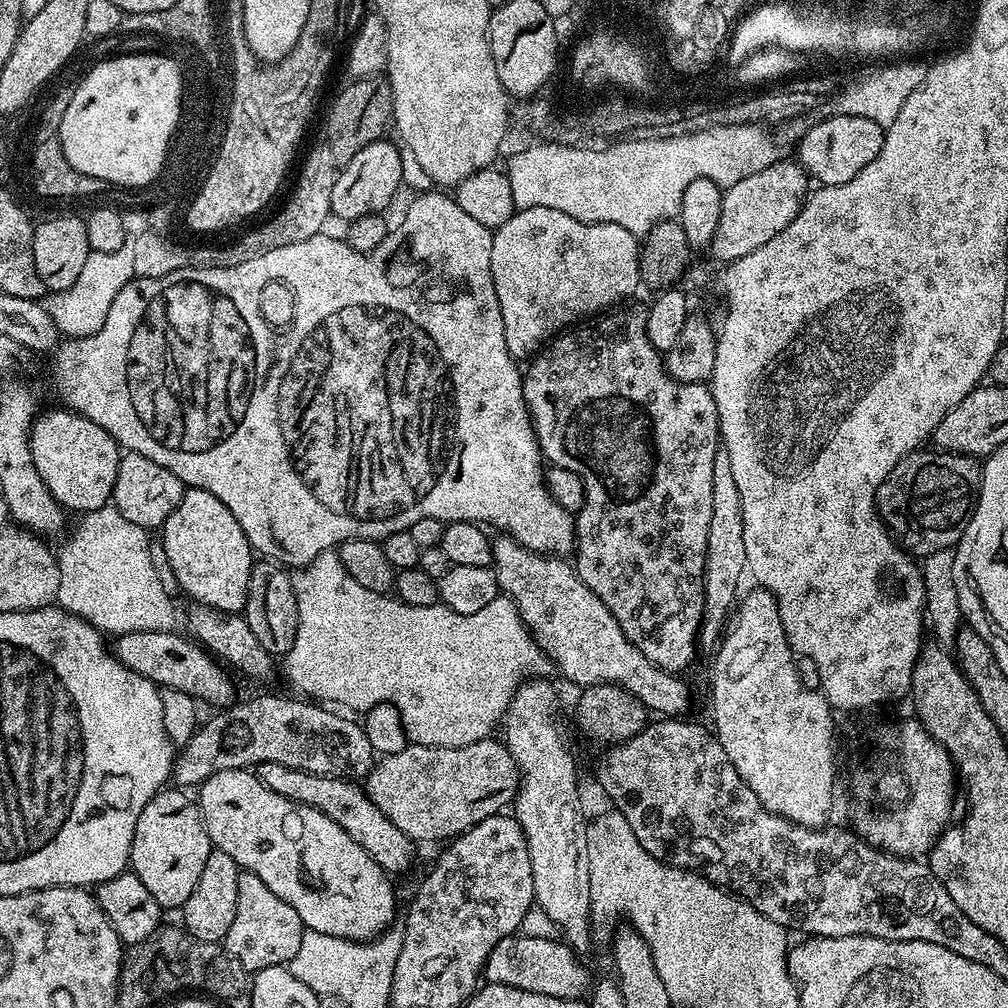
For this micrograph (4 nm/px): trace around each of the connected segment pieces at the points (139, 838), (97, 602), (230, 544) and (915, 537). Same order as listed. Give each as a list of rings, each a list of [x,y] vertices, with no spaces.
[[[168,786],[157,792],[150,802],[138,814],[138,826],[134,826],[134,842],[132,843],[132,859],[130,861],[130,871],[138,878],[142,878],[142,883],[150,894],[154,894],[154,902],[158,902],[161,909],[176,908],[183,909],[186,898],[190,898],[190,893],[194,891],[194,885],[198,883],[198,878],[202,875],[202,870],[206,867],[206,858],[212,852],[212,843],[204,829],[204,820],[200,817],[200,809],[197,801],[188,797],[187,791],[176,786]]]
[[[115,506],[85,512],[77,520],[80,521],[73,526],[68,541],[58,548],[60,581],[56,604],[76,616],[81,616],[83,620],[88,620],[104,634],[173,631],[177,627],[176,608],[172,605],[173,597],[162,590],[158,570],[154,570],[154,558],[150,558],[153,541],[148,540],[149,529],[134,526],[134,522],[122,518]]]
[[[188,488],[180,505],[166,518],[162,535],[170,570],[174,570],[180,592],[188,595],[189,601],[243,613],[254,553],[242,526],[238,526],[238,518],[214,494]]]
[[[917,450],[903,456],[894,466],[894,470],[890,470],[890,474],[882,482],[882,486],[876,490],[876,510],[880,514],[884,525],[888,527],[888,531],[902,545],[905,552],[916,558],[923,558],[931,554],[934,550],[942,550],[943,548],[952,548],[962,538],[962,534],[968,525],[968,517],[972,514],[972,509],[976,506],[976,498],[980,495],[980,484],[984,481],[982,464],[977,457],[964,456],[960,452],[949,452],[947,450],[931,450],[932,452],[924,452],[925,450]]]

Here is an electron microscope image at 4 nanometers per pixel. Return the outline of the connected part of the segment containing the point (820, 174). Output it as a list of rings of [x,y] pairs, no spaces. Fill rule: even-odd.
[[[831,115],[818,121],[800,140],[798,163],[820,186],[838,186],[850,182],[850,178],[862,174],[862,170],[866,170],[866,166],[878,158],[884,145],[886,129],[878,126],[878,122],[857,116]]]

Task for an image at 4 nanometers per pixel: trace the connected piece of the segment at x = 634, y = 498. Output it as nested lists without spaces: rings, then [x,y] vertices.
[[[642,303],[617,307],[605,311],[587,322],[577,323],[552,337],[535,356],[531,357],[524,378],[524,397],[528,412],[532,415],[532,428],[540,451],[549,465],[574,470],[584,483],[584,505],[574,516],[574,567],[576,573],[606,602],[606,610],[618,618],[622,634],[662,670],[673,674],[683,673],[683,668],[698,653],[700,623],[704,613],[704,567],[706,566],[706,538],[710,534],[710,513],[714,502],[714,454],[721,451],[720,419],[711,387],[707,383],[683,384],[678,382],[664,369],[664,356],[650,342],[646,334],[648,309]]]

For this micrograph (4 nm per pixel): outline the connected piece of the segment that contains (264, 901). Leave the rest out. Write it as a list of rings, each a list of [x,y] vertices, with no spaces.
[[[240,871],[238,874],[238,910],[234,910],[234,923],[230,925],[230,930],[222,942],[223,951],[238,961],[248,974],[255,974],[263,968],[279,964],[288,966],[302,943],[304,931],[304,923],[302,918],[298,918],[298,910],[294,910],[294,906],[286,906],[286,902],[282,902],[282,898],[278,898],[278,894],[274,894],[274,890],[270,890],[270,886],[266,886],[266,882],[258,878],[258,874]]]

